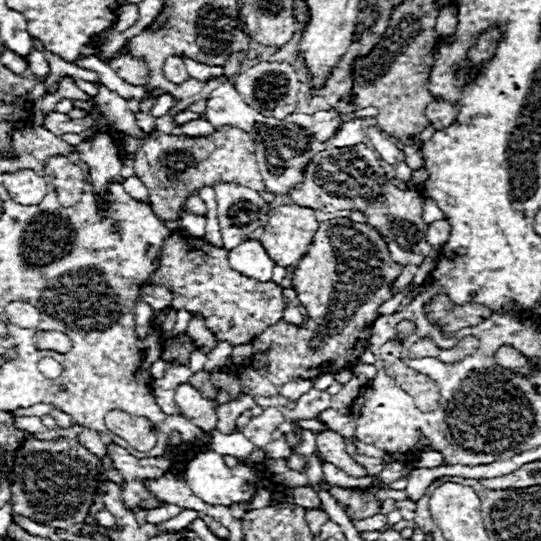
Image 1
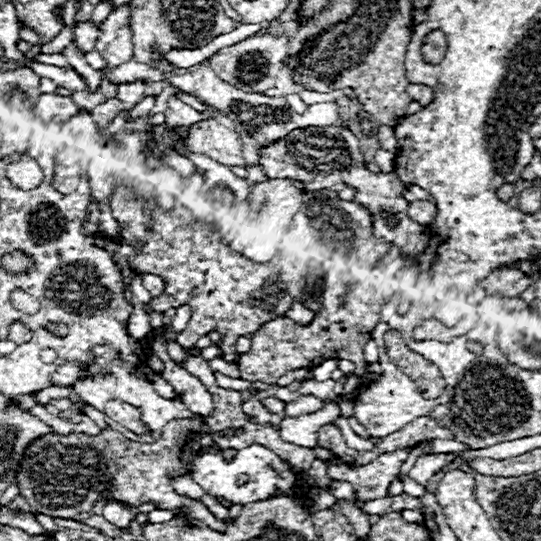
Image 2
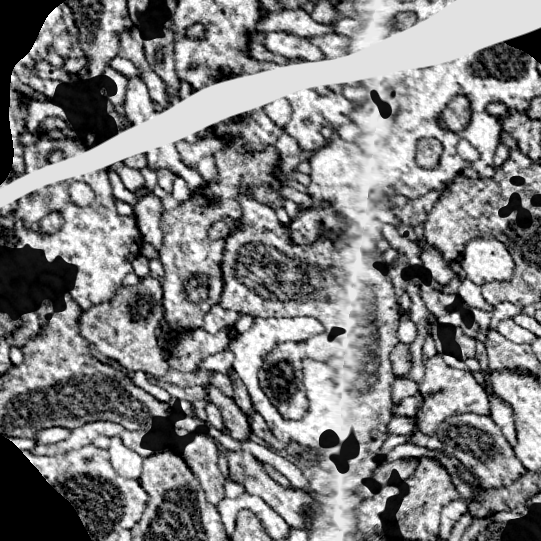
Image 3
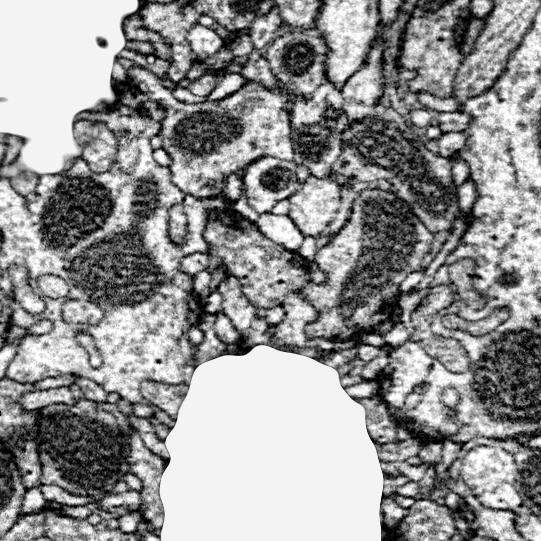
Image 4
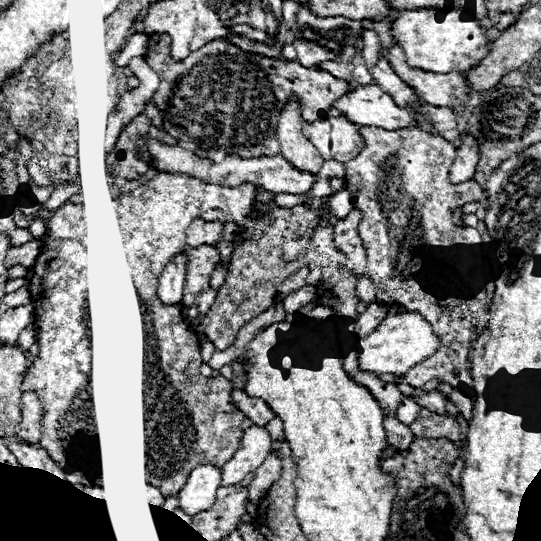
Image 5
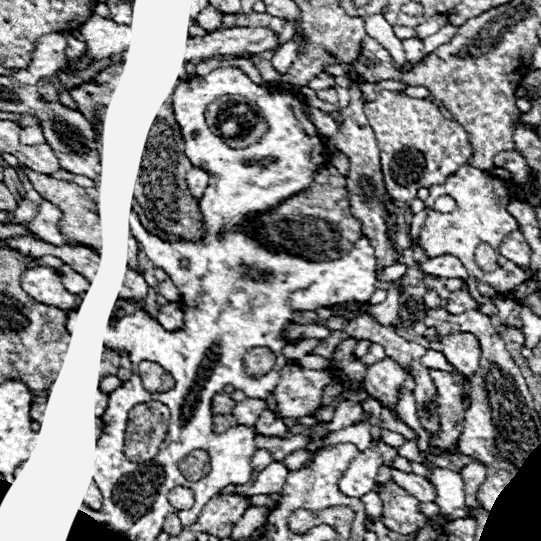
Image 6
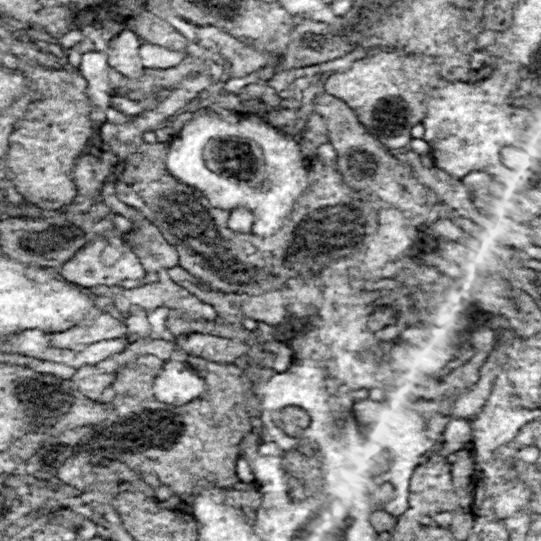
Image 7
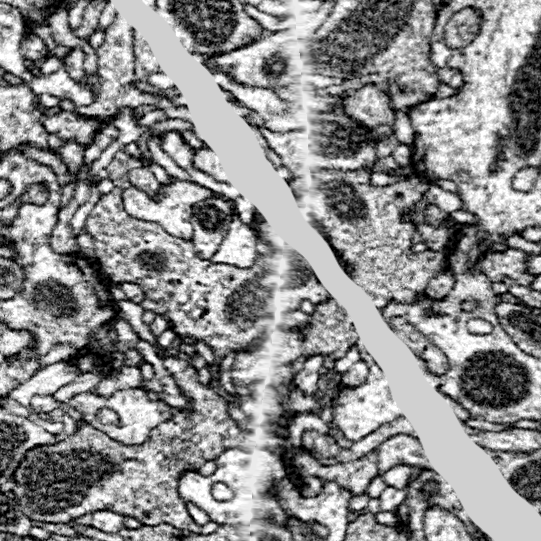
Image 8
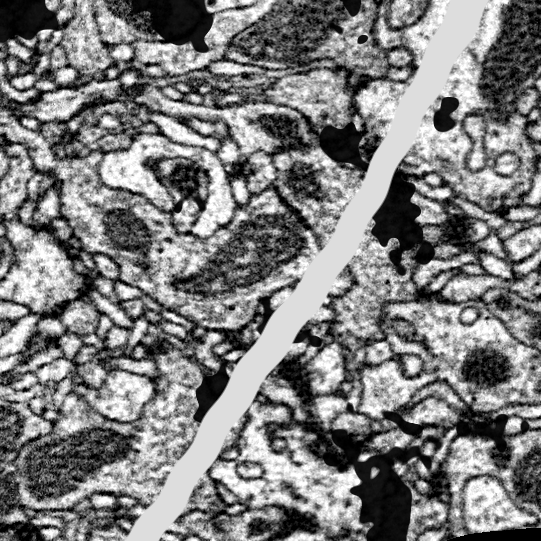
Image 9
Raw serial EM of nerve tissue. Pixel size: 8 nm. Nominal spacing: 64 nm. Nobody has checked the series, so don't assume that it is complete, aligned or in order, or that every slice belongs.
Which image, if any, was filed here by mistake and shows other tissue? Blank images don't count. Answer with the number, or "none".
5

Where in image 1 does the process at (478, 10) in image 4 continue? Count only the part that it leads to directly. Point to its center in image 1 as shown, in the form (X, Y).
(447, 20)

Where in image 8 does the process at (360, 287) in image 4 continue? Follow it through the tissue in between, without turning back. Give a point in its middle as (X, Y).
(365, 224)

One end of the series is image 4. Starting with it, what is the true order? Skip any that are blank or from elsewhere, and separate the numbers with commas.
4, 1, 2, 8, 9, 3, 7, 6

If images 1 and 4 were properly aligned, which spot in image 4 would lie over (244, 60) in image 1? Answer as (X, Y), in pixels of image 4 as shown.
(273, 27)

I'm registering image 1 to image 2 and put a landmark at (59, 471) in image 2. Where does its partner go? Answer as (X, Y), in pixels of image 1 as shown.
(58, 483)

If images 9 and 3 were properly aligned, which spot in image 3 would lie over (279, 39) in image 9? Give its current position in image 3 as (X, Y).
(114, 396)

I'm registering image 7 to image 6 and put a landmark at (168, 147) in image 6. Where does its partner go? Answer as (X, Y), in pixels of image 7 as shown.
(192, 210)

